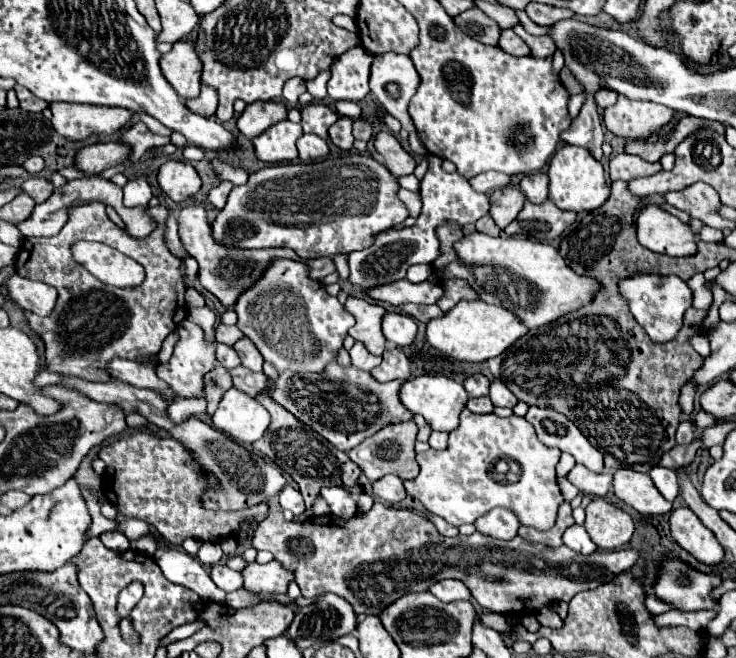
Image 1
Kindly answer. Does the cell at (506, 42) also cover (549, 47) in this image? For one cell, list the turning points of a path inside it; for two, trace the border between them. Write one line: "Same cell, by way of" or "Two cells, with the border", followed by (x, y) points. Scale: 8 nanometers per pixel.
Two cells, with the border (512, 29), (529, 46), (530, 55)

